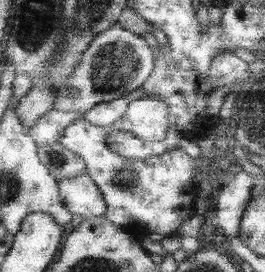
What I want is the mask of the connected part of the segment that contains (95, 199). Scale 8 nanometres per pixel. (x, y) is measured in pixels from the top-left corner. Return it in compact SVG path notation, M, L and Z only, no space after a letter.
M87 171L76 177L64 178L61 196L68 209L85 220L104 217L110 211L102 188Z

